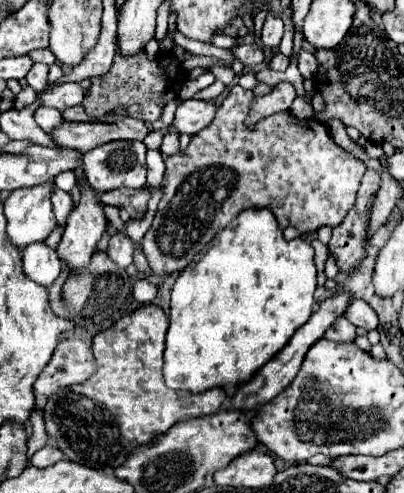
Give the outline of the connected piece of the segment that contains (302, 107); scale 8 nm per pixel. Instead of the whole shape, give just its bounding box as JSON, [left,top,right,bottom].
[291,96,313,120]

